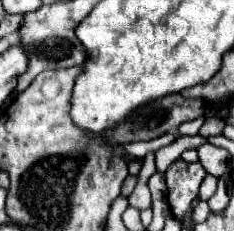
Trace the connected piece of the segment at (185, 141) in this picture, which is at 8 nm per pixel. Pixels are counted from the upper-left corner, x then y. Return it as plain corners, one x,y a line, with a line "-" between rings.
194,135
194,137
176,137
176,141
172,145
166,145
166,147
162,147
162,149
156,151
156,171
164,173
174,161
180,159
180,155
186,149
196,149
204,141
206,139
200,137
200,135

